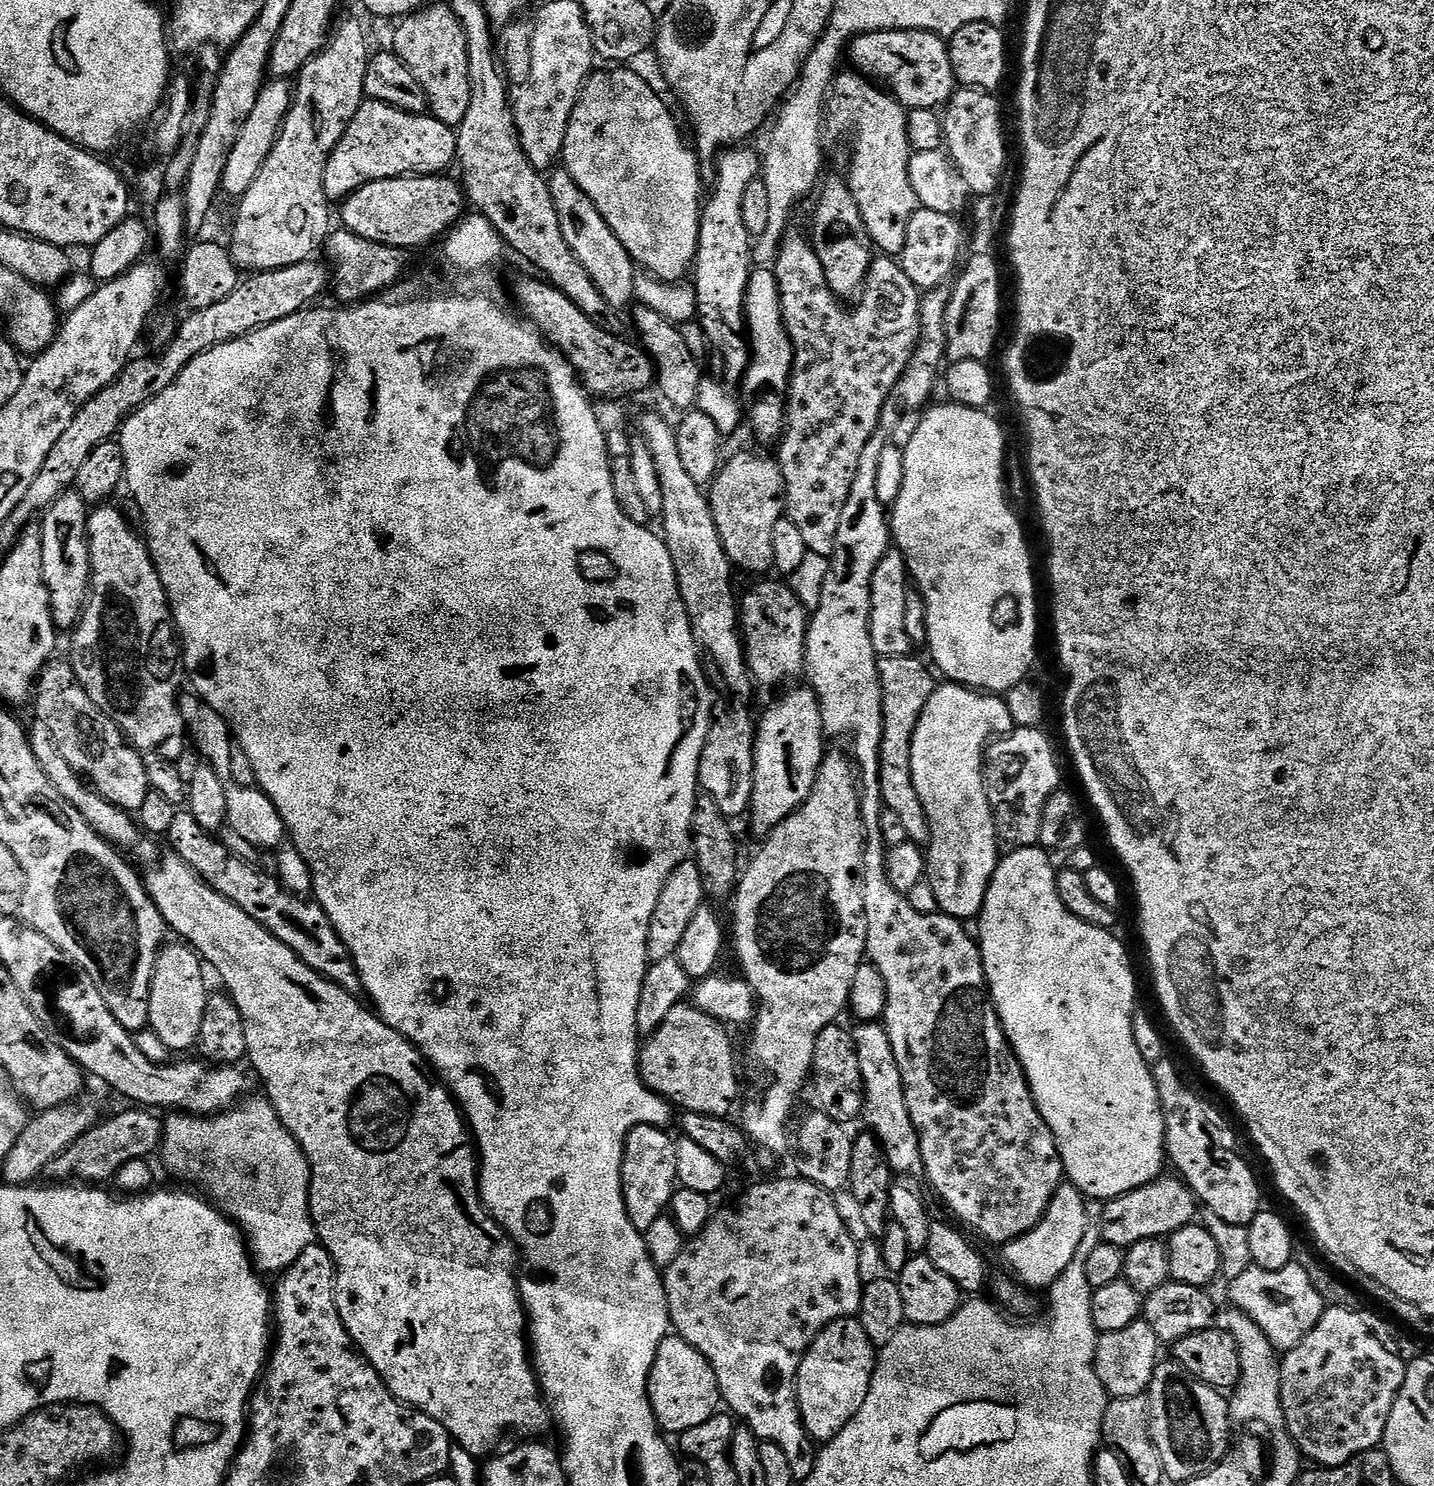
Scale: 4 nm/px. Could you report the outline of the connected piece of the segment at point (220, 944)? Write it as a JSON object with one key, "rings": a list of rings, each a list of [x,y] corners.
{"rings":[[[174,854],[167,855],[168,856],[162,857],[157,864],[150,865],[148,873],[143,873],[142,879],[144,881],[144,889],[147,890],[149,898],[154,902],[154,906],[158,906],[158,910],[162,914],[165,925],[167,925],[171,931],[173,928],[173,930],[180,935],[177,937],[187,941],[195,952],[200,955],[200,959],[205,965],[211,968],[212,964],[213,970],[220,975],[221,982],[225,984],[223,987],[226,989],[227,995],[232,997],[232,1001],[238,1006],[238,1010],[242,1014],[242,1022],[246,1026],[247,1063],[252,1063],[253,1070],[260,1075],[260,1080],[264,1083],[265,1093],[263,1092],[263,1095],[266,1097],[268,1103],[272,1105],[272,1109],[278,1114],[280,1121],[286,1126],[286,1130],[290,1130],[290,1134],[296,1137],[296,1141],[300,1144],[300,1149],[304,1152],[304,1157],[308,1160],[308,1169],[312,1175],[310,1190],[308,1191],[308,1205],[310,1206],[310,1214],[312,1215],[312,1224],[316,1228],[319,1243],[324,1245],[324,1249],[330,1254],[330,1258],[336,1267],[336,1305],[338,1306],[338,1314],[342,1318],[342,1322],[346,1326],[346,1330],[350,1334],[350,1338],[353,1344],[356,1345],[360,1355],[363,1356],[368,1363],[374,1366],[376,1373],[384,1380],[384,1385],[392,1391],[392,1395],[395,1396],[401,1404],[406,1404],[409,1408],[414,1408],[417,1412],[434,1418],[434,1422],[441,1424],[442,1427],[447,1430],[448,1435],[452,1437],[453,1441],[457,1444],[461,1444],[461,1446],[468,1450],[472,1456],[484,1458],[489,1454],[495,1453],[497,1451],[496,1443],[498,1443],[507,1432],[521,1432],[521,1434],[524,1435],[521,1437],[524,1438],[543,1437],[540,1435],[547,1430],[548,1424],[550,1428],[550,1408],[540,1391],[540,1381],[537,1377],[533,1361],[530,1359],[530,1340],[526,1335],[526,1309],[520,1294],[521,1277],[518,1275],[518,1249],[511,1236],[500,1227],[500,1224],[493,1216],[488,1215],[488,1210],[484,1206],[484,1200],[480,1196],[480,1161],[478,1159],[478,1149],[468,1127],[468,1121],[460,1105],[456,1102],[456,1097],[444,1087],[436,1073],[432,1071],[428,1061],[424,1059],[424,1055],[416,1049],[416,1045],[411,1044],[406,1037],[395,1032],[390,1026],[386,1026],[386,1022],[382,1022],[371,1007],[365,1006],[365,1008],[363,1008],[363,1006],[360,1005],[361,1001],[357,999],[357,997],[351,996],[345,988],[338,986],[334,982],[330,982],[326,978],[322,978],[322,974],[318,974],[310,966],[306,966],[306,962],[302,962],[298,958],[298,954],[294,954],[294,950],[290,950],[290,946],[278,942],[278,938],[274,938],[274,934],[270,934],[270,930],[266,930],[261,924],[254,922],[254,918],[250,918],[250,914],[246,914],[246,910],[242,910],[238,907],[235,899],[229,898],[223,892],[214,891],[193,868],[186,866],[186,862],[182,862],[182,858],[178,858]]]}

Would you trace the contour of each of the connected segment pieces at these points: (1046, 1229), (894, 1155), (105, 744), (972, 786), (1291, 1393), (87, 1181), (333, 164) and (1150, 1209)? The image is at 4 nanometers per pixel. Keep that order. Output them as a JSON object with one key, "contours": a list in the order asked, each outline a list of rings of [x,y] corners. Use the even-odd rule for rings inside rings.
{"contours":[[[[1073,1184],[1060,1185],[1054,1194],[1050,1206],[1044,1211],[1039,1224],[1035,1224],[1026,1234],[1003,1245],[1004,1260],[1013,1277],[1025,1289],[1051,1289],[1052,1285],[1073,1267],[1076,1255],[1084,1244],[1084,1235],[1088,1232],[1088,1208],[1086,1197]]],[[[860,1022],[851,1029],[854,1046],[858,1050],[858,1070],[862,1070],[864,1083],[864,1110],[862,1120],[867,1131],[878,1138],[884,1156],[893,1173],[905,1172],[908,1176],[920,1176],[924,1170],[918,1130],[910,1118],[906,1106],[906,1090],[902,1082],[902,1070],[898,1070],[898,1058],[894,1058],[894,1046],[890,1046],[890,1034],[880,1022]]],[[[56,658],[46,665],[34,685],[34,704],[35,700],[35,719],[54,734],[62,758],[70,762],[72,769],[114,806],[129,814],[139,813],[150,791],[145,757],[129,744],[123,730],[90,702],[86,690],[76,680],[71,663],[63,664]]],[[[944,682],[941,685],[941,688],[940,685],[933,687],[930,702],[926,702],[922,718],[918,718],[918,730],[914,730],[914,742],[910,746],[910,770],[914,774],[914,790],[918,790],[918,798],[922,802],[922,810],[926,810],[932,835],[926,848],[926,882],[934,890],[934,898],[938,898],[943,915],[969,922],[975,921],[984,909],[992,875],[1002,859],[996,819],[992,816],[994,804],[986,787],[986,749],[993,739],[992,732],[997,732],[997,737],[1005,737],[1014,725],[1007,699],[996,694],[977,692],[961,684]]],[[[1325,1307],[1322,1318],[1302,1338],[1296,1348],[1283,1353],[1280,1362],[1280,1401],[1284,1411],[1284,1426],[1292,1435],[1292,1441],[1300,1450],[1301,1457],[1313,1460],[1322,1468],[1337,1468],[1350,1462],[1363,1452],[1381,1447],[1386,1422],[1390,1422],[1390,1410],[1402,1390],[1406,1360],[1391,1352],[1376,1337],[1368,1320],[1355,1307]]],[[[128,1106],[125,1112],[120,1112],[117,1116],[101,1119],[78,1142],[58,1154],[52,1162],[48,1164],[46,1176],[52,1182],[79,1182],[85,1186],[104,1186],[115,1181],[116,1175],[122,1166],[135,1160],[147,1161],[162,1148],[162,1141],[166,1133],[160,1125],[160,1120],[155,1111],[145,1110],[140,1106]]],[[[365,99],[358,114],[350,122],[346,134],[336,143],[336,149],[330,154],[326,174],[324,175],[324,189],[329,201],[343,202],[350,194],[354,194],[362,186],[379,180],[389,180],[399,176],[435,176],[449,171],[448,167],[457,163],[456,158],[456,129],[446,126],[431,114],[419,116],[398,110],[389,104],[377,100]]],[[[1161,1178],[1150,1181],[1146,1186],[1141,1188],[1132,1188],[1126,1194],[1116,1196],[1114,1199],[1107,1201],[1103,1205],[1104,1213],[1100,1216],[1100,1232],[1103,1243],[1113,1244],[1119,1248],[1128,1249],[1134,1242],[1142,1242],[1143,1240],[1158,1240],[1173,1236],[1178,1230],[1182,1230],[1182,1226],[1193,1223],[1197,1219],[1196,1208],[1198,1209],[1198,1201],[1192,1189],[1179,1178],[1167,1180]]]]}

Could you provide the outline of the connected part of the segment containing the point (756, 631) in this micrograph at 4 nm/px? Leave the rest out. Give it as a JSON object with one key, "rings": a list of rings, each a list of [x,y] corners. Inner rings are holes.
{"rings":[[[764,578],[749,590],[738,604],[738,627],[744,642],[744,658],[748,661],[751,679],[764,688],[776,688],[787,676],[804,676],[804,643],[808,633],[809,612],[792,593],[791,587],[779,579]]]}

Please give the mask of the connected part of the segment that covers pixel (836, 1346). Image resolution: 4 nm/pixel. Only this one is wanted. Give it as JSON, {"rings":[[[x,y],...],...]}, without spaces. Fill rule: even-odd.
{"rings":[[[845,1318],[827,1324],[808,1347],[796,1375],[796,1401],[808,1435],[816,1442],[829,1442],[862,1410],[876,1369],[877,1349],[859,1319]]]}

